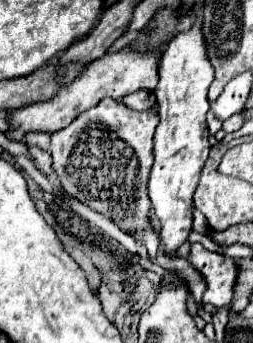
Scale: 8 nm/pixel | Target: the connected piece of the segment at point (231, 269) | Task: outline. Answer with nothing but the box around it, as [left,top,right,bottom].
[188,244,236,306]

